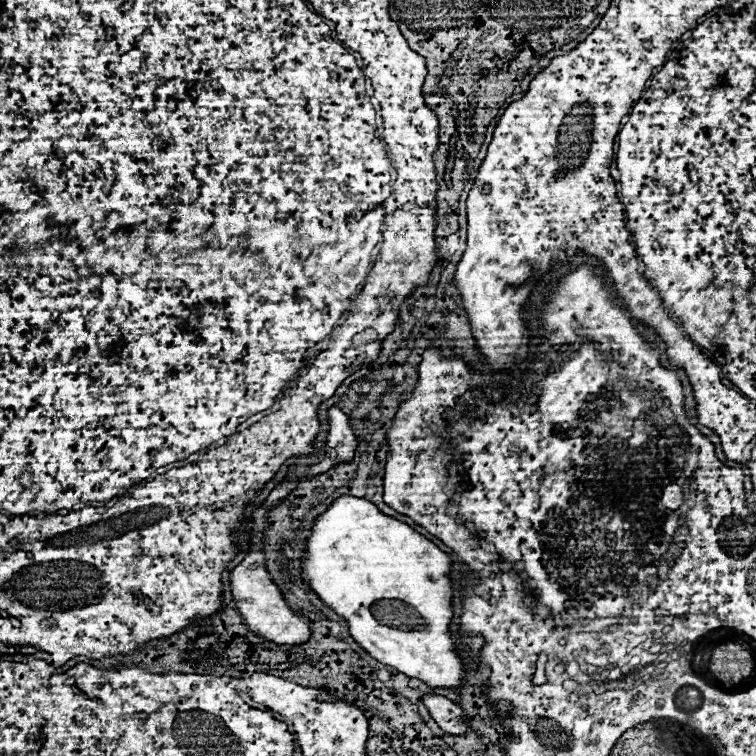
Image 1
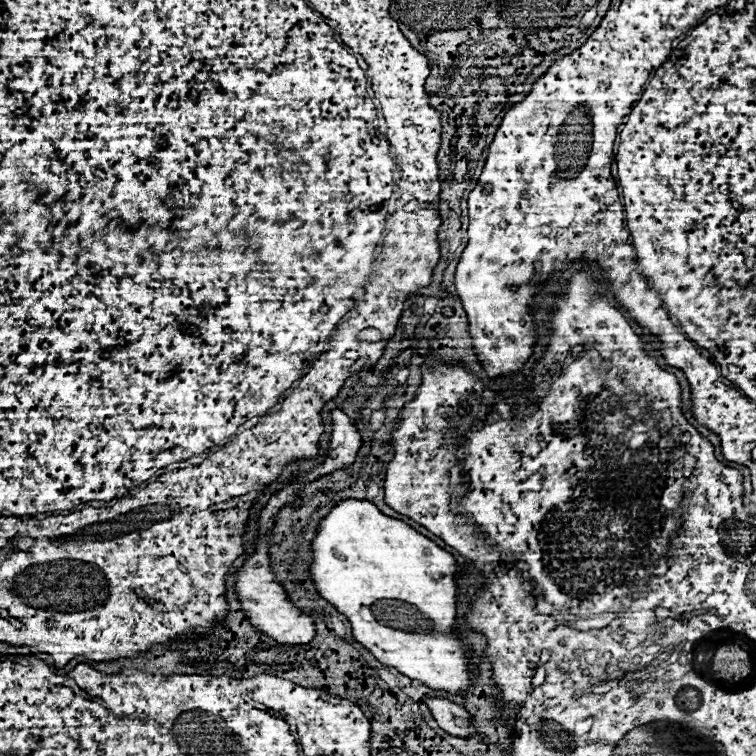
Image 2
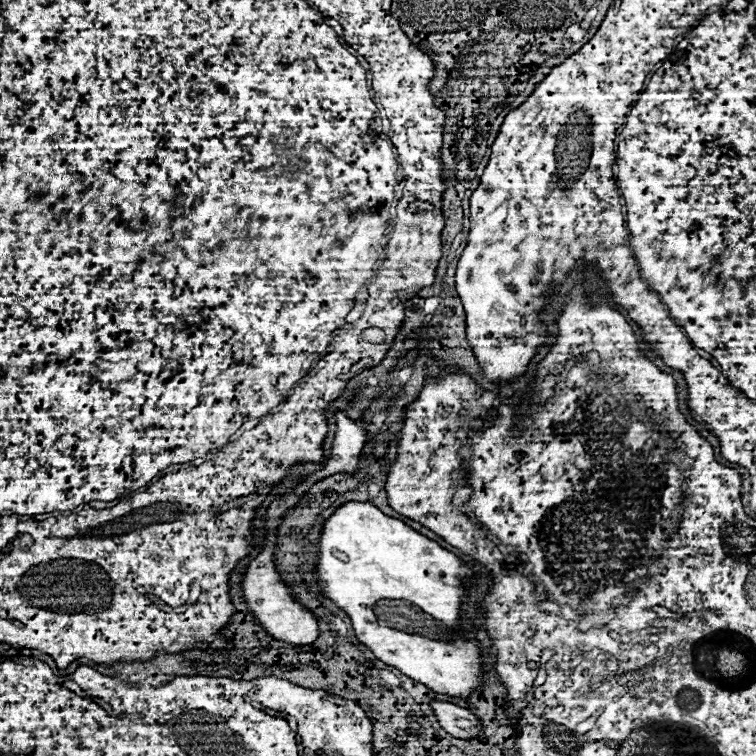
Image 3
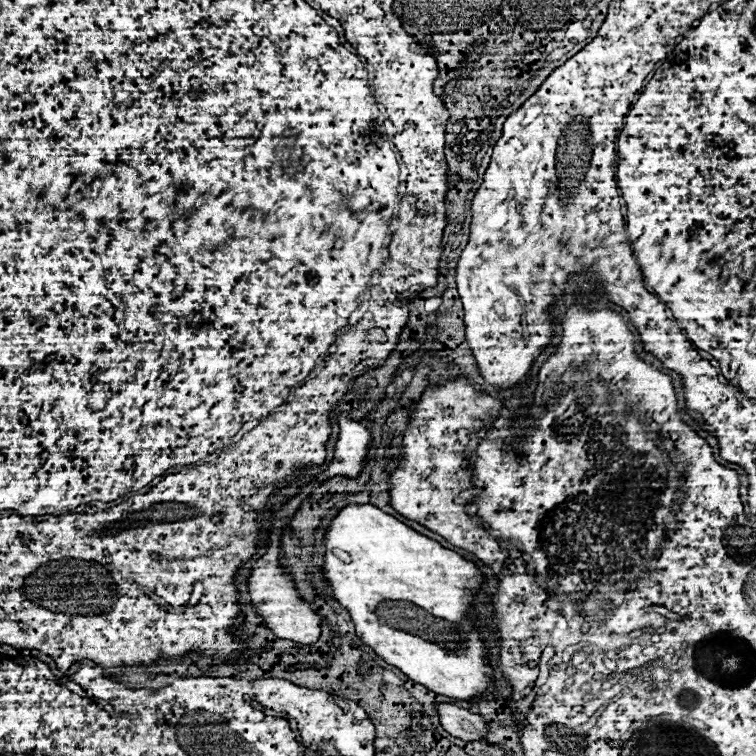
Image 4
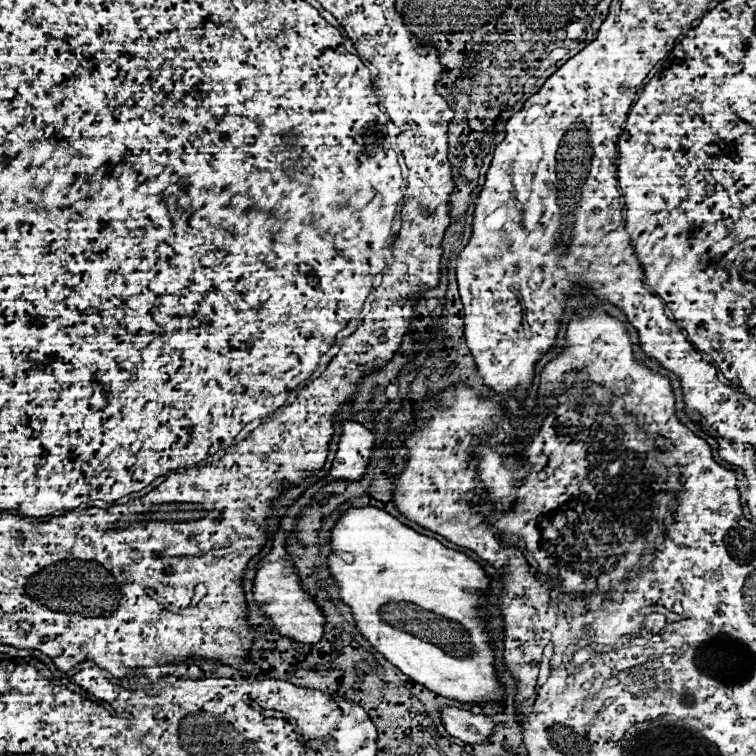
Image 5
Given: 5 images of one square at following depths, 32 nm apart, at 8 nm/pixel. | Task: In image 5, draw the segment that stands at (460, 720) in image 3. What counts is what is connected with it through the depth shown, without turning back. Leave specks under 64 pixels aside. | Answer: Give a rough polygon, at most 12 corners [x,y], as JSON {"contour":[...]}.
{"contour":[[442,710],[446,730],[466,744],[484,744],[494,722],[484,714]]}

